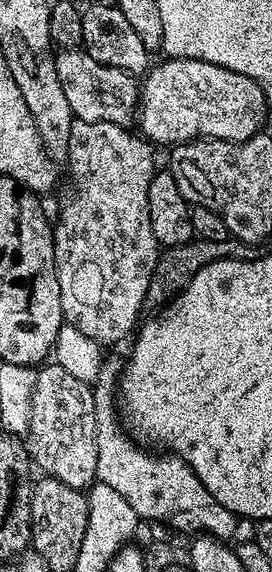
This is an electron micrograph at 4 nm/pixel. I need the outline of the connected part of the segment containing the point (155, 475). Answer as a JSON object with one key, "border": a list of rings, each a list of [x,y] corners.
{"border":[[[94,390],[93,400],[95,401],[95,417],[97,418],[97,432],[95,433],[95,445],[97,446],[96,482],[111,485],[111,489],[115,489],[115,493],[119,493],[119,497],[123,497],[123,501],[127,501],[127,505],[131,505],[131,509],[135,509],[138,520],[164,523],[174,532],[193,531],[192,533],[212,535],[214,539],[222,541],[232,540],[232,535],[237,531],[237,523],[239,524],[238,516],[234,515],[232,511],[228,511],[223,505],[219,505],[219,501],[215,501],[215,497],[211,497],[211,493],[207,493],[203,481],[199,481],[199,477],[193,470],[178,455],[172,453],[151,455],[144,451],[147,449],[140,442],[130,438],[119,418],[114,392],[112,395],[109,391]]]}

